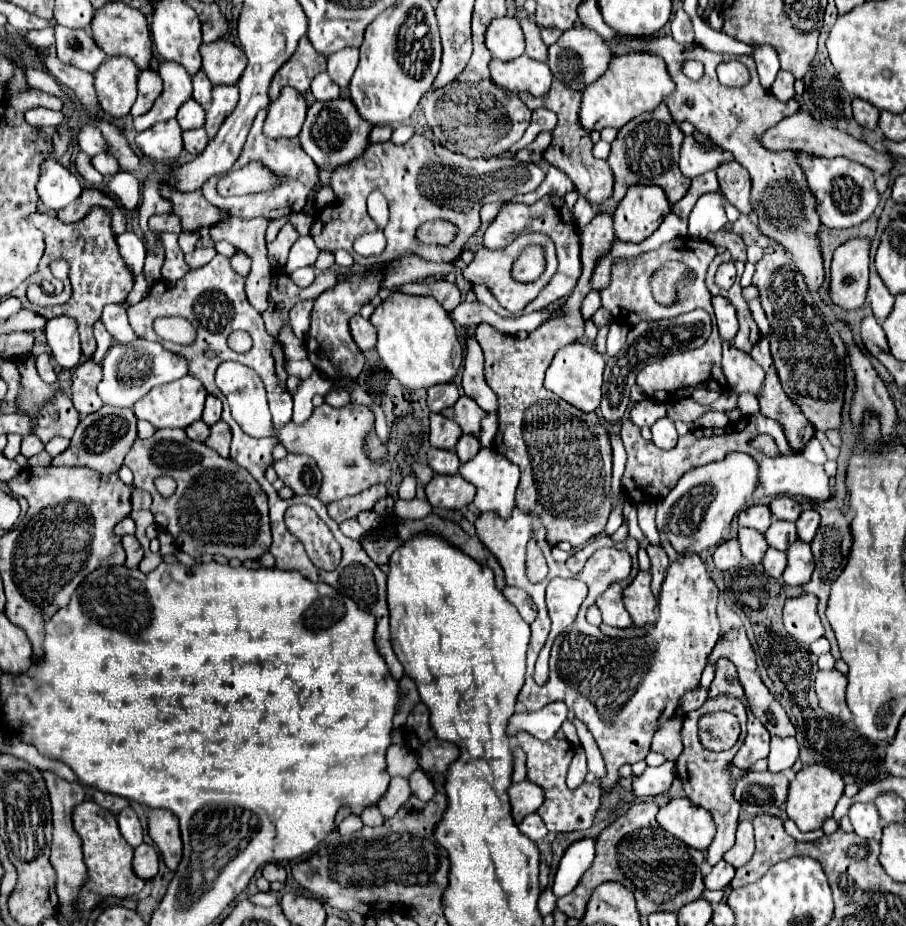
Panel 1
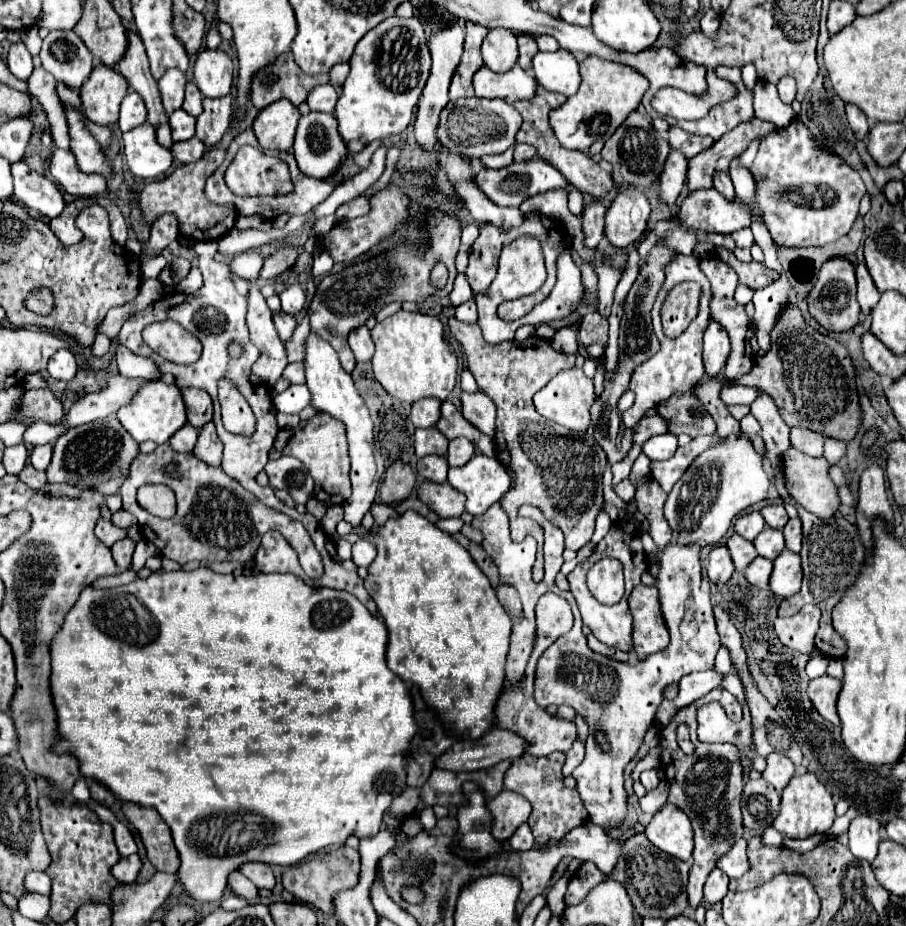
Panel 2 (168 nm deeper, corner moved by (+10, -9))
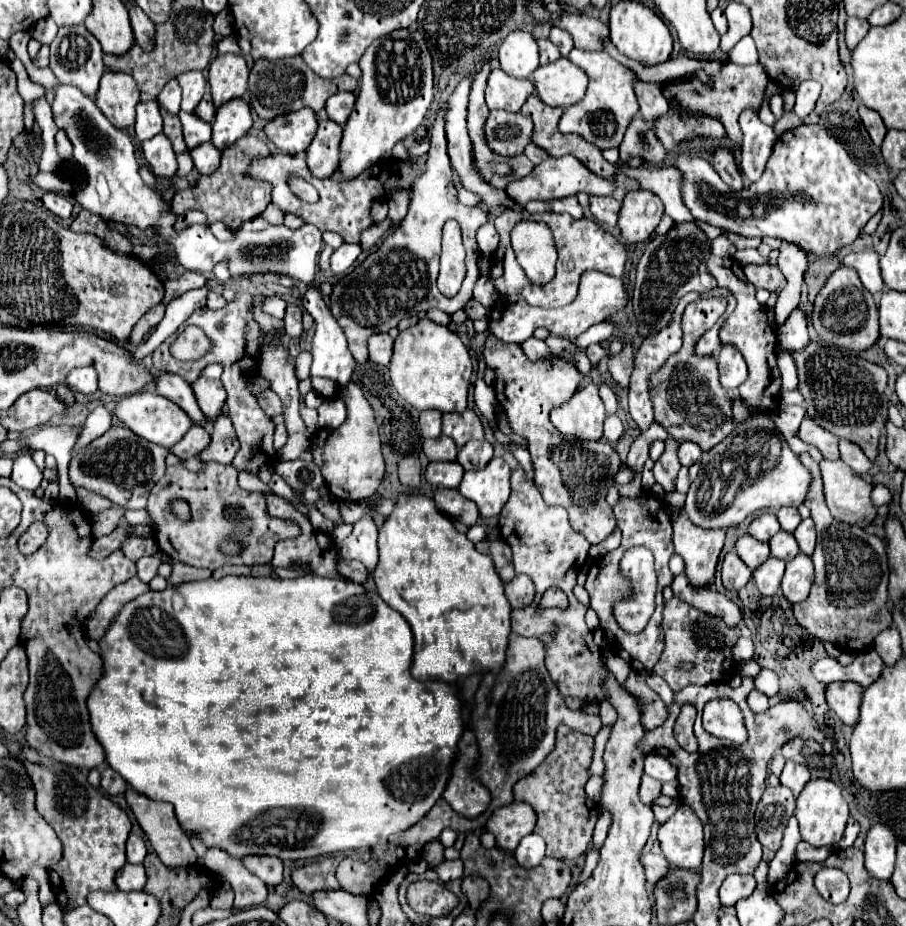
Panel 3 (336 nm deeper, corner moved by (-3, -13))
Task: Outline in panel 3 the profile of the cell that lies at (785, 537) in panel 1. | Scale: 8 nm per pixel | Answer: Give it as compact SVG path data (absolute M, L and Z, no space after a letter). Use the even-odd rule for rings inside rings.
M778 531L778 533L770 539L770 551L772 551L772 557L782 559L782 561L790 561L790 559L794 559L794 555L796 555L800 549L798 549L798 543L796 543L796 539L794 539L792 533L788 533L788 531Z

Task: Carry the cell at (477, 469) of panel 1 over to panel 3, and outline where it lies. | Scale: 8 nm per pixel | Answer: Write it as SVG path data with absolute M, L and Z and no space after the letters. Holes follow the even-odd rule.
M494 457L480 471L466 471L458 491L478 505L482 517L496 517L510 497L510 467Z

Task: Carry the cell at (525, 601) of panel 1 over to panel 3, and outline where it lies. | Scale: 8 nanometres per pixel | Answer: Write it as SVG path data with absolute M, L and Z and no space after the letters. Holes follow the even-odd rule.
M516 575L506 585L506 597L514 609L528 607L534 601L534 583L528 575Z

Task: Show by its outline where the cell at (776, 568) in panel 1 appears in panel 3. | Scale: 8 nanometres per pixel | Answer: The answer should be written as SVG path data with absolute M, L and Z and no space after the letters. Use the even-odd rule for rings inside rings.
M768 557L756 571L754 571L754 581L758 585L758 591L762 595L774 595L780 589L782 573L784 573L784 561Z

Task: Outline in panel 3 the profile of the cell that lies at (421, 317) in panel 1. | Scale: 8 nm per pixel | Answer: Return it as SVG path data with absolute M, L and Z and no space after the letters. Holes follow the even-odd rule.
M420 319L416 327L400 331L396 341L388 333L372 335L368 339L368 349L370 349L370 361L378 365L388 365L388 359L392 355L390 363L392 383L396 391L402 395L402 399L406 399L414 409L418 411L436 409L442 413L450 411L462 413L466 409L472 361L460 337L452 333L448 327L438 325L430 319ZM392 343L394 343L394 355L392 355Z

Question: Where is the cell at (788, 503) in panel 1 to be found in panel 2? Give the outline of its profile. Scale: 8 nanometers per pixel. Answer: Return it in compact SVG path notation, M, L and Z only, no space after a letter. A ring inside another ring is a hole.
M769 505L769 507L763 507L761 509L761 515L763 519L767 521L769 527L773 529L783 529L785 523L787 523L787 511L783 509L783 505Z

